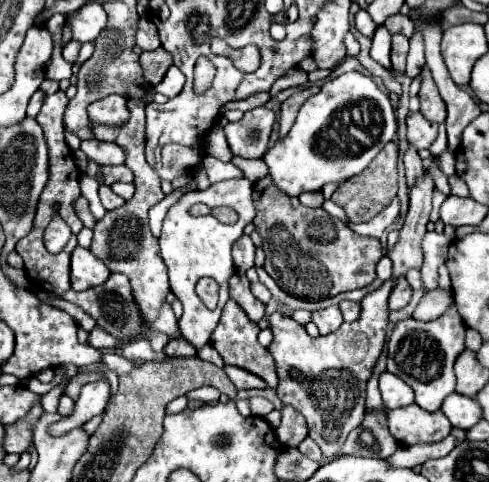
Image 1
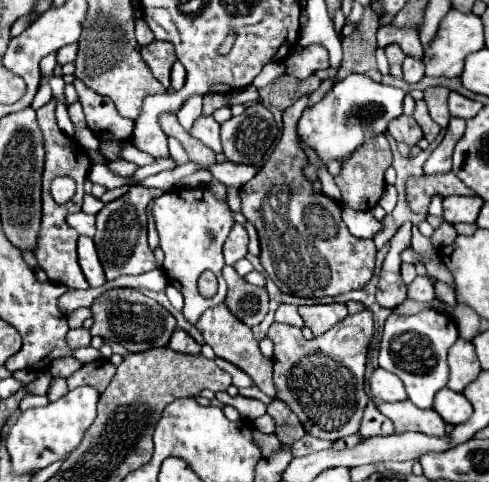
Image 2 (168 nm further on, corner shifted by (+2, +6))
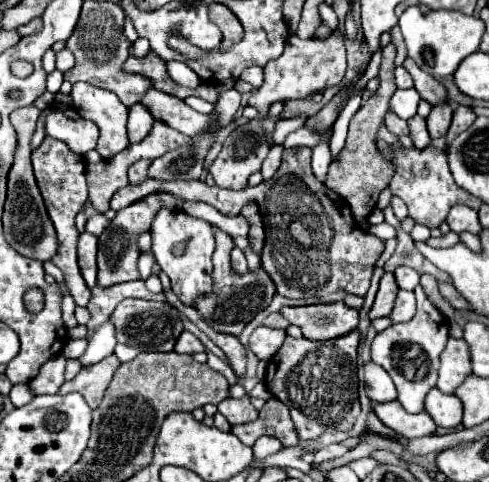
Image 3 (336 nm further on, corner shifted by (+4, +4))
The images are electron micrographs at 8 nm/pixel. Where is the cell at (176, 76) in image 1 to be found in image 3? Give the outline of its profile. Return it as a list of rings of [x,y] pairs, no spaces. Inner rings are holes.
[[[168,61],[168,73],[170,77],[182,85],[182,87],[188,87],[188,89],[196,89],[200,85],[200,79],[198,75],[182,61]]]

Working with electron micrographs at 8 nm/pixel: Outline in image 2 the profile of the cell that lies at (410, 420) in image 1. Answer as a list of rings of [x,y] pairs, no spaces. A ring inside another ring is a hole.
[[[374,401],[378,405],[378,411],[386,415],[392,423],[396,433],[406,431],[420,431],[426,435],[446,435],[446,423],[434,409],[422,411],[412,401],[398,401],[398,403],[386,403],[386,401]]]

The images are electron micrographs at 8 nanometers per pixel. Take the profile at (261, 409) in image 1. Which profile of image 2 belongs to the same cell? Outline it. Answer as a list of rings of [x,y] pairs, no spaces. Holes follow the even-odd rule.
[[[224,391],[218,393],[216,399],[222,405],[232,405],[240,413],[240,419],[246,419],[246,421],[256,421],[258,417],[262,417],[266,413],[266,405],[262,401],[258,401],[258,399],[248,399],[248,397],[242,397],[242,395],[230,397]]]

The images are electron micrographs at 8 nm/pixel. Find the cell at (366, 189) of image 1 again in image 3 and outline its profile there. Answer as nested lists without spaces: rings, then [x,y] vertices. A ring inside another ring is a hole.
[[[390,43],[382,49],[382,65],[380,65],[380,87],[378,91],[368,99],[366,105],[362,105],[358,109],[358,113],[352,117],[350,121],[350,129],[348,129],[348,137],[346,137],[346,145],[340,151],[338,159],[332,161],[330,171],[328,171],[328,179],[326,179],[326,187],[332,189],[334,193],[338,193],[352,209],[354,219],[360,223],[364,221],[376,207],[378,203],[378,195],[384,187],[388,187],[392,175],[394,175],[394,167],[388,159],[384,159],[376,147],[376,133],[380,129],[380,125],[384,123],[384,115],[388,111],[388,99],[392,97],[392,93],[396,91],[396,83],[394,83],[394,59],[396,59],[396,47]]]

